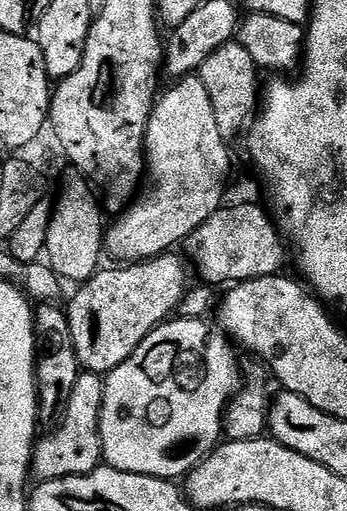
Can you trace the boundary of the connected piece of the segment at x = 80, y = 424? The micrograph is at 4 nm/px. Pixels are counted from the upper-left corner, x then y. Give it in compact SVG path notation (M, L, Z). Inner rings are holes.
M80 371L77 386L73 386L73 398L69 398L69 406L63 415L63 422L58 428L48 431L47 437L40 439L31 453L30 471L36 481L60 480L66 476L84 476L100 467L103 460L103 447L101 446L101 430L99 429L99 415L103 405L104 377L97 372Z

